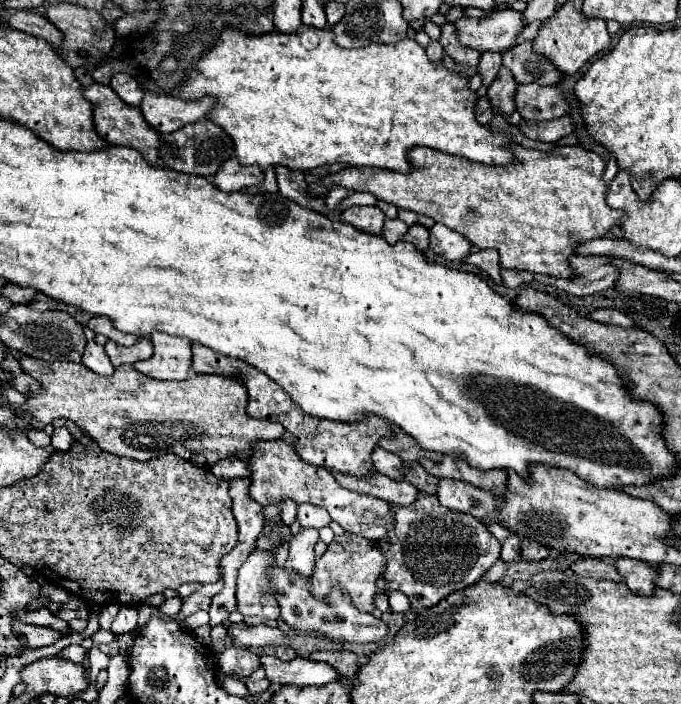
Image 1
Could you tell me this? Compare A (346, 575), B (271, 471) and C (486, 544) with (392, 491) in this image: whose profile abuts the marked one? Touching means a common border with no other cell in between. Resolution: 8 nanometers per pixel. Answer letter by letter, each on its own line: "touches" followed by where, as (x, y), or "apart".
A: apart
B: touches (360, 492)
C: touches (407, 506)

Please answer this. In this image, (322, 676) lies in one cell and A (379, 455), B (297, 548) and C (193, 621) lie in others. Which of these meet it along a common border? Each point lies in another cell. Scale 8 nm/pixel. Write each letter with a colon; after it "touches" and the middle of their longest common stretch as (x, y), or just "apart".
A: apart
B: apart
C: apart

